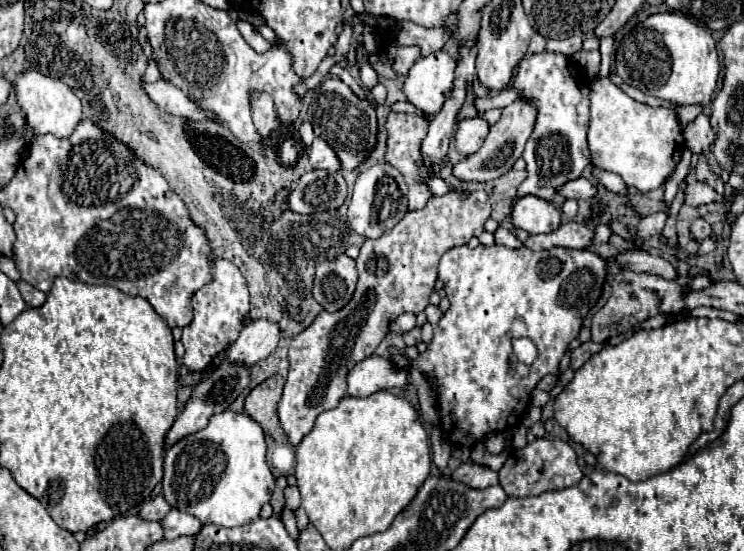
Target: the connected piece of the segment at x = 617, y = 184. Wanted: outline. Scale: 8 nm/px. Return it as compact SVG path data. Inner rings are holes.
M593 167L593 173L595 173L595 177L599 179L599 183L605 189L609 189L609 191L613 191L617 195L627 195L627 185L625 185L625 181L617 173L609 173L609 171L597 169L597 167Z

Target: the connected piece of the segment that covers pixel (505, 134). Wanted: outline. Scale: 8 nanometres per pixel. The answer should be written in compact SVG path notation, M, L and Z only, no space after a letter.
M523 97L523 99L517 99L515 103L507 105L501 113L501 119L489 129L489 135L487 135L483 147L475 155L467 157L465 161L461 161L453 167L453 173L457 175L457 179L461 179L461 181L491 181L491 179L501 177L505 171L509 171L513 167L513 163L523 155L525 143L533 133L535 119L537 119L537 107L533 105L533 101L525 101L525 97Z

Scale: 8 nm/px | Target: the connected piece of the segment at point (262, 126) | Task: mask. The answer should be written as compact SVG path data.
M269 95L253 97L253 123L263 137L269 137L273 131L279 129L279 119L275 115L273 99Z

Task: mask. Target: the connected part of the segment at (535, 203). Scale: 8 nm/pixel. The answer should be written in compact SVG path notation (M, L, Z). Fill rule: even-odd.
M527 195L521 197L513 203L513 223L521 229L525 229L529 235L539 235L539 233L553 233L561 221L561 211L539 197Z

